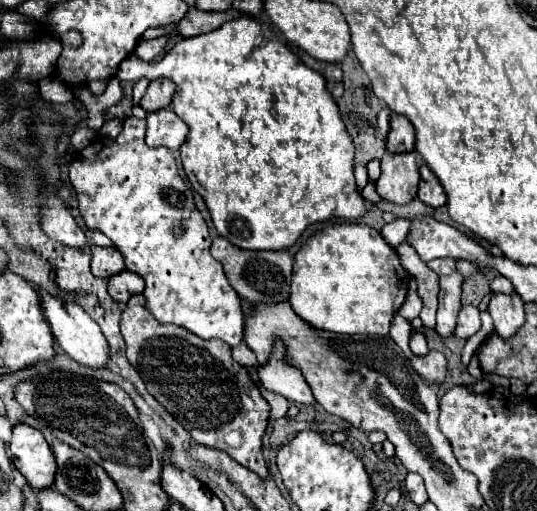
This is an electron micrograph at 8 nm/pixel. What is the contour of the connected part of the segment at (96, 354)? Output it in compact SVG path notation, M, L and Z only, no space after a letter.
M39 290L39 296L41 296L41 306L45 310L45 318L49 320L53 336L55 336L57 344L61 346L61 350L65 354L69 354L75 362L79 362L83 366L89 366L93 370L107 368L109 346L107 346L107 340L103 338L101 328L97 326L97 322L91 316L85 316L85 312L77 304L63 302L63 300L59 300L59 298L55 298L47 292L41 292L41 290Z

